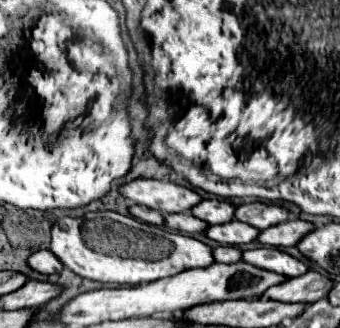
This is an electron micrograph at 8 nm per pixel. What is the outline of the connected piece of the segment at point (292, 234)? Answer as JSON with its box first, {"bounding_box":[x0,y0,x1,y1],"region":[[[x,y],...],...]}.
{"bounding_box":[258,219,316,247],"region":[[[294,219],[294,221],[286,221],[286,223],[280,223],[280,225],[260,231],[258,241],[264,245],[270,245],[270,247],[292,247],[304,235],[312,233],[314,229],[316,229],[314,223],[304,221],[304,219]]]}

